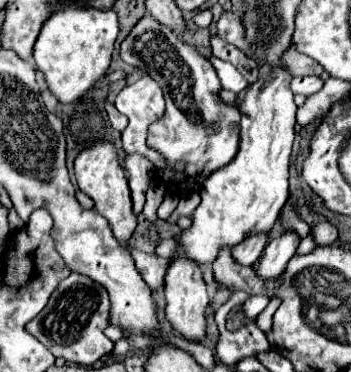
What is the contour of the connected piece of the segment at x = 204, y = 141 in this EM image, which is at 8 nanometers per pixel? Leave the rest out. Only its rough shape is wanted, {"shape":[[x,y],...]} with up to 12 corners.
{"shape":[[151,16],[121,44],[165,94],[147,144],[199,192],[237,154],[211,62]]}

